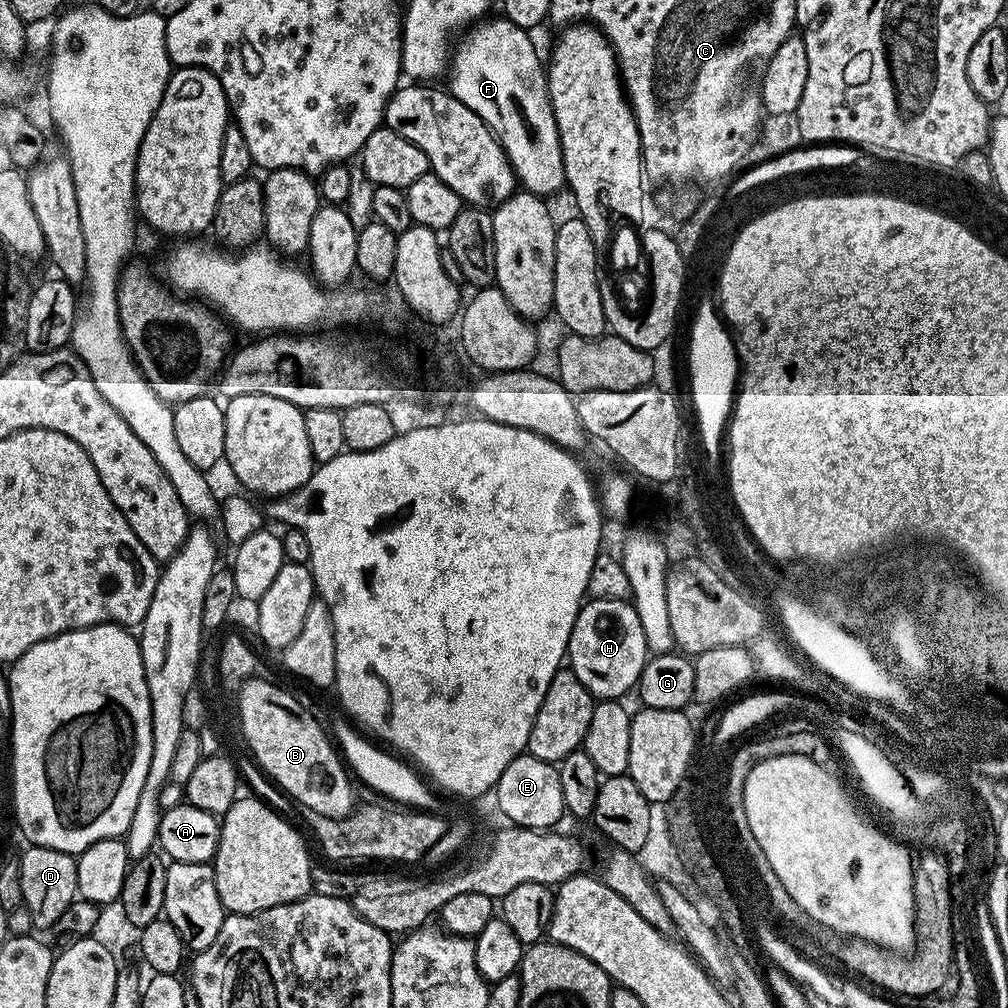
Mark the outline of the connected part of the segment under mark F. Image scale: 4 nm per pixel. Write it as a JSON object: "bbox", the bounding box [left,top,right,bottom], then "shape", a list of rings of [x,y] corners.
{"bbox":[447,18,566,198],"shape":[[[503,18],[487,20],[469,27],[459,37],[460,45],[457,48],[455,45],[450,56],[452,77],[449,78],[447,87],[452,95],[458,98],[458,102],[474,110],[474,114],[478,114],[478,118],[486,122],[486,126],[508,155],[508,160],[516,172],[517,181],[527,191],[534,192],[541,198],[548,198],[551,192],[558,191],[560,187],[563,189],[566,183],[558,126],[555,125],[551,98],[548,96],[545,69],[542,66],[540,69],[540,56],[536,53],[531,38],[528,37],[531,35],[525,29],[514,26],[514,22]]]}

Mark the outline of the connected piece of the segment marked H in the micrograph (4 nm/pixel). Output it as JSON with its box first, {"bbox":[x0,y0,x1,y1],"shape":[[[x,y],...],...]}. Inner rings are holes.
{"bbox":[567,599,650,700],"shape":[[[589,599],[581,607],[578,618],[574,622],[574,630],[570,630],[567,663],[573,674],[590,690],[593,697],[600,700],[620,700],[628,691],[635,689],[640,683],[640,675],[650,659],[646,634],[642,630],[642,622],[638,622],[635,607],[626,600],[593,600]]]}

